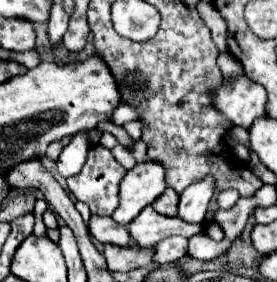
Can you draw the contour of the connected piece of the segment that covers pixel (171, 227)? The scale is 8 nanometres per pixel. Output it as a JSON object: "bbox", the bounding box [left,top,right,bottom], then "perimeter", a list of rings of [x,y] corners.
{"bbox":[128,206,204,248],"perimeter":[[[146,206],[140,212],[140,216],[136,216],[134,222],[128,224],[128,232],[138,246],[152,248],[160,240],[164,240],[168,236],[174,236],[174,234],[192,238],[194,234],[202,232],[202,226],[204,224],[184,222],[182,218],[166,218],[166,216],[158,214],[152,206]]]}

